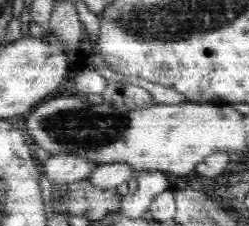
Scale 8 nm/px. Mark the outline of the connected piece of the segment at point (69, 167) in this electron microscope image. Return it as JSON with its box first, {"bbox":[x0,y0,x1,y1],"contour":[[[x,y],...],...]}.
{"bbox":[43,155,99,183],"contour":[[[55,155],[43,163],[43,173],[51,182],[67,180],[68,183],[85,180],[99,166],[94,161],[76,155]]]}

